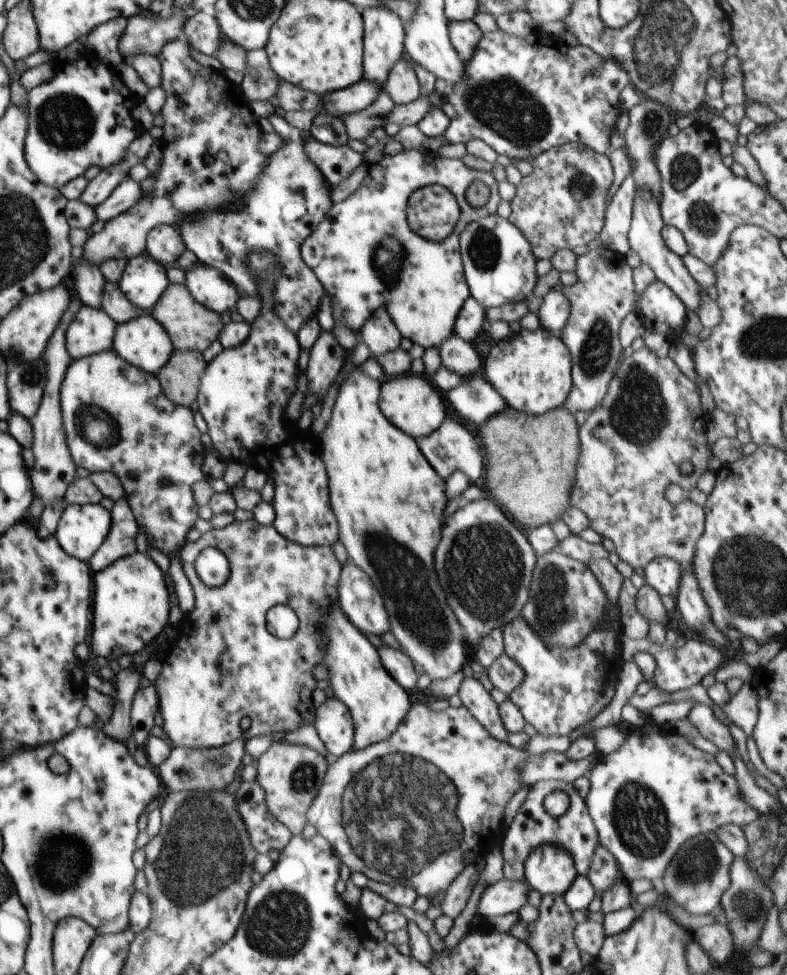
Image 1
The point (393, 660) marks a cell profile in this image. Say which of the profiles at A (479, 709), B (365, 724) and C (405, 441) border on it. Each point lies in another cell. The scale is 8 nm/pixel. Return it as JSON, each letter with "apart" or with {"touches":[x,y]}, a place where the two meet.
{"A":"apart","B":{"touches":[390,673]},"C":{"touches":[408,656]}}

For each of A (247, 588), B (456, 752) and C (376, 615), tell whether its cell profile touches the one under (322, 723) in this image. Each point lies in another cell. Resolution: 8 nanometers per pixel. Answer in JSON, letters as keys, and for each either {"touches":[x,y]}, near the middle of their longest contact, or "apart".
{"A":{"touches":[314,716]},"B":{"touches":[341,754]},"C":"apart"}

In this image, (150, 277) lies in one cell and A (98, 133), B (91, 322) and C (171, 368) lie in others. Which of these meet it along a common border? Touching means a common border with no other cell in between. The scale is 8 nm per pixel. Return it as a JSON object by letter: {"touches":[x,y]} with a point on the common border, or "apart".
{"A":"apart","B":"apart","C":"apart"}

